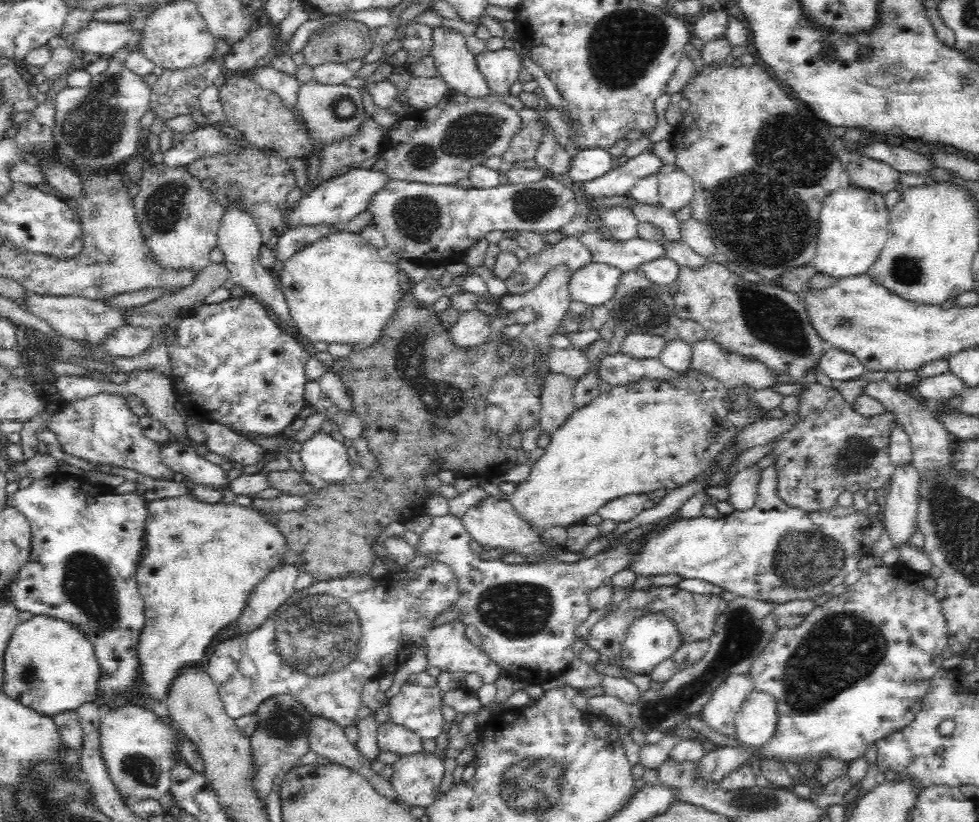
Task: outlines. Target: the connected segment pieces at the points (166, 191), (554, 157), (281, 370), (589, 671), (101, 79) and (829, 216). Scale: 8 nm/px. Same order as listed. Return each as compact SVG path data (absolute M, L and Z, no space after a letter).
M164 163L144 165L140 192L133 200L134 218L146 248L158 270L192 271L194 276L210 263L210 252L217 246L217 232L225 211L198 181L186 173L186 167L170 168Z
M547 126L546 129L547 133L543 134L542 144L536 151L535 162L551 176L566 179L571 165L571 156L556 142L552 128Z
M251 296L232 297L224 300L220 304L197 305L192 316L183 318L179 323L173 326L174 339L169 344L169 355L172 363L172 372L170 380L174 387L174 394L177 400L183 405L186 416L197 417L200 421L210 423L220 423L227 426L230 430L239 435L258 434L258 436L279 436L282 430L291 422L294 422L298 412L305 408L304 405L304 385L307 383L304 375L304 366L310 354L308 349L297 341L297 337L289 331L286 331L280 324L272 320L266 308L261 302L254 300Z
M575 658L560 676L552 681L542 684L544 692L556 691L558 688L574 688L581 692L585 689L598 687L603 680L603 674L599 673L595 665L590 665L580 658Z
M120 48L108 60L107 70L97 76L91 76L90 84L85 88L67 87L59 90L56 96L56 115L54 126L54 139L56 142L55 156L61 164L70 167L84 168L88 171L104 169L106 166L127 161L137 155L139 141L143 131L140 128L140 119L144 112L150 108L151 87L144 82L142 76L126 68L126 57L133 50Z
M844 184L844 188L831 192L830 196L824 200L819 223L821 225L816 234L817 247L814 258L811 260L812 264L818 273L828 275L834 280L845 279L868 272L878 258L888 238L889 211L883 195Z

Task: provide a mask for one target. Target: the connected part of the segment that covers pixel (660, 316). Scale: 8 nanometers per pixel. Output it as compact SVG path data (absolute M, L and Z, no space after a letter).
M642 271L623 272L613 300L615 308L612 314L614 318L622 322L628 333L664 336L671 330L668 327L668 318L678 314L668 288L648 280Z

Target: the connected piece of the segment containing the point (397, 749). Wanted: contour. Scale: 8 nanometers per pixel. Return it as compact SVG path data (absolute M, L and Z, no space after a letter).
M389 720L378 725L377 747L401 757L423 751L422 739L416 733Z

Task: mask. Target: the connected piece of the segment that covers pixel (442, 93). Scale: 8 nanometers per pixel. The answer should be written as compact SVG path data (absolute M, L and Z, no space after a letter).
M440 77L428 80L426 78L412 78L406 92L398 94L402 103L410 104L414 111L420 112L438 105L449 93L445 81Z

